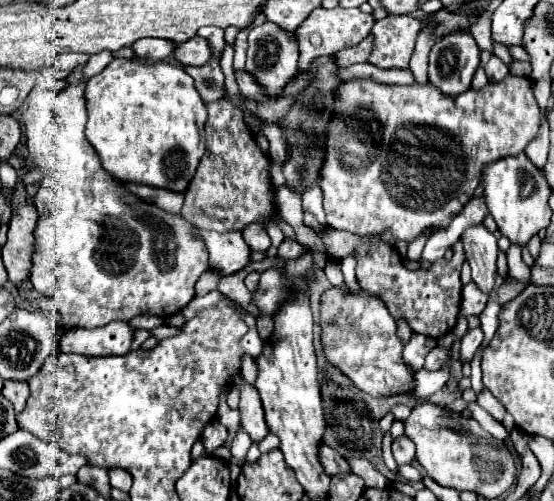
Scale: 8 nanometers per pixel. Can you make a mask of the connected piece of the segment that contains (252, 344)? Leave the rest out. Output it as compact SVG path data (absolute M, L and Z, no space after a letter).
M254 326L254 332L248 332L246 334L246 338L242 338L242 348L244 348L244 352L246 354L250 354L250 356L258 356L260 352L262 352L262 338L258 336L258 332L256 332L256 326Z

